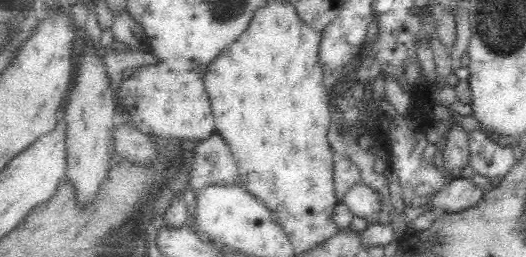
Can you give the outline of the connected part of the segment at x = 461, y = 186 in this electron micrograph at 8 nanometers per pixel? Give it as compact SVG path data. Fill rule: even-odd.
M455 178L446 188L440 190L430 204L437 214L445 212L458 212L476 206L486 190L482 189L471 178Z

